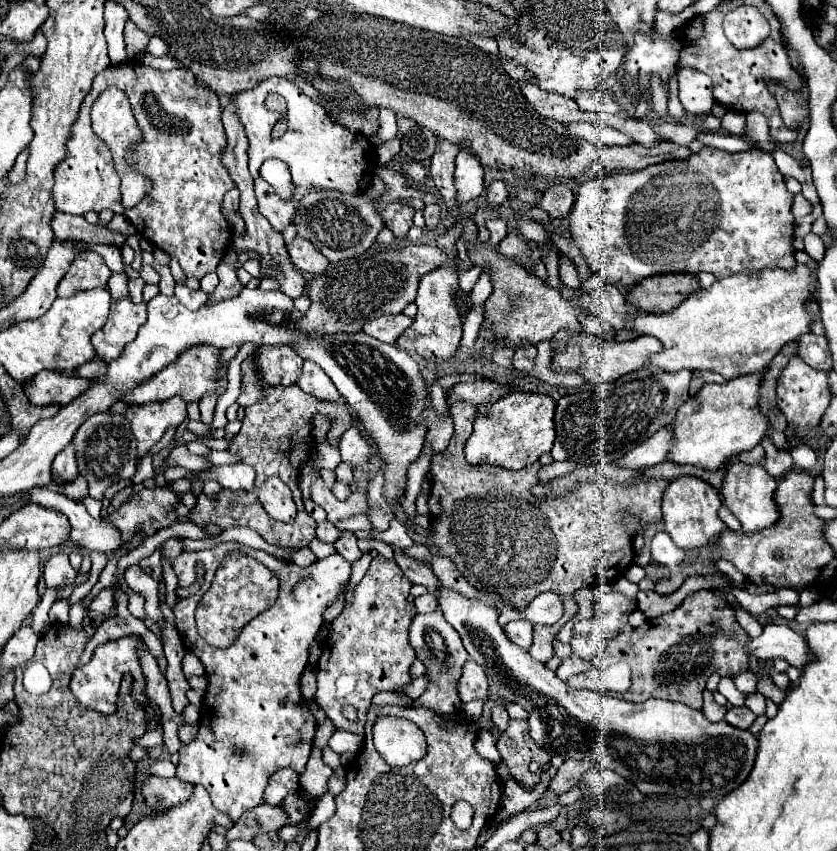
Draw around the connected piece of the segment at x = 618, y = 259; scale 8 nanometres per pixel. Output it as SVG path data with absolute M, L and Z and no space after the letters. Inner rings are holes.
M702 147L698 153L692 153L688 159L682 161L664 161L652 167L646 167L642 171L616 171L608 177L602 179L594 179L584 183L578 189L578 197L576 203L570 211L570 231L574 237L574 243L578 245L578 249L582 251L590 271L594 275L600 273L600 277L604 279L604 283L610 285L618 285L618 287L634 287L640 281L644 281L646 277L652 275L662 275L662 273L700 273L700 271L708 271L714 277L728 277L734 273L756 273L768 267L782 267L782 269L792 269L796 267L796 259L794 259L794 249L792 249L792 239L794 239L794 217L792 217L792 201L794 195L786 189L784 177L782 173L776 169L774 159L760 151L760 149L752 149L746 153L726 153L714 147Z

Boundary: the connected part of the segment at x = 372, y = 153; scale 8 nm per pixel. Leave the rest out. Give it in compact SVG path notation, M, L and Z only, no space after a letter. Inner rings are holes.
M274 85L272 93L278 93L286 99L288 103L288 131L280 139L272 139L272 127L276 125L276 111L270 111L264 105L264 99L268 95L266 89L250 89L244 93L236 95L236 107L238 107L238 117L246 129L250 147L248 147L248 157L250 157L250 175L254 177L254 189L256 189L256 199L258 199L258 211L272 223L274 231L282 233L282 229L290 223L290 219L296 215L298 205L302 197L310 189L334 189L334 191L344 191L344 193L360 193L370 187L374 171L376 171L376 147L362 135L362 133L352 133L346 127L334 123L328 113L324 111L322 105L314 103L310 97L306 97L296 85ZM266 159L282 159L290 173L292 181L296 185L294 199L290 203L284 203L278 199L278 195L272 191L272 187L260 177L260 165Z

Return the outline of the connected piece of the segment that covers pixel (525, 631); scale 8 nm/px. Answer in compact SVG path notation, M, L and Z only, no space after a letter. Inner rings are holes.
M512 621L512 623L504 625L504 631L508 631L508 637L516 645L520 645L524 649L528 649L532 645L532 637L534 637L532 623L528 623L528 621Z

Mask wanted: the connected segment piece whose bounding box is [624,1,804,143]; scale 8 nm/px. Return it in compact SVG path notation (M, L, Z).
M730 1L730 3L716 7L712 13L698 15L688 25L684 25L684 33L682 31L678 35L672 33L668 39L656 39L654 29L650 29L648 33L638 33L634 47L628 51L628 55L624 59L624 79L626 79L626 83L634 85L634 89L636 89L634 99L638 101L640 93L646 95L648 99L652 97L652 93L650 93L650 75L652 73L658 73L662 77L662 81L668 83L668 77L674 75L680 67L702 69L702 73L706 73L714 81L714 99L718 103L722 103L726 109L738 111L738 113L748 113L748 111L764 113L770 123L772 141L794 143L798 131L784 127L784 121L778 113L778 103L764 83L764 77L774 77L776 81L782 81L788 89L800 89L804 85L800 75L792 71L788 53L782 47L780 23L776 17L772 21L768 21L770 23L768 39L764 39L754 49L740 51L730 45L730 41L726 39L726 35L722 31L724 15L728 11L732 11L736 5L738 5L738 1Z

